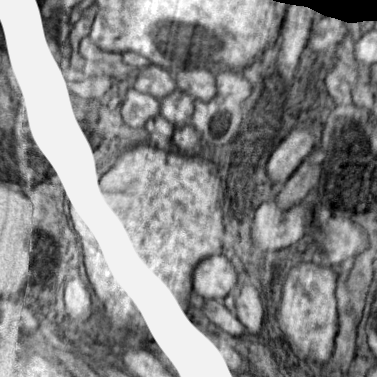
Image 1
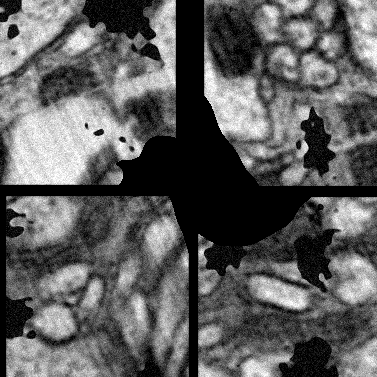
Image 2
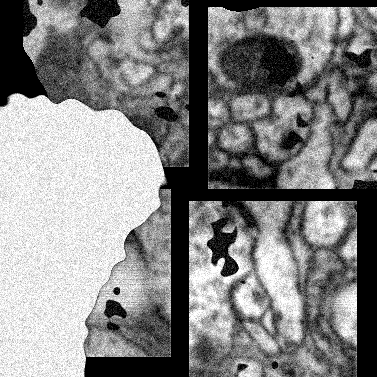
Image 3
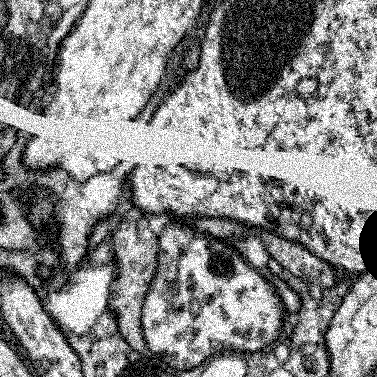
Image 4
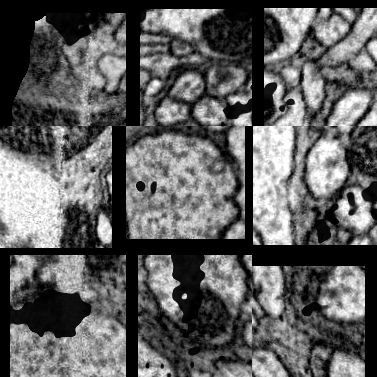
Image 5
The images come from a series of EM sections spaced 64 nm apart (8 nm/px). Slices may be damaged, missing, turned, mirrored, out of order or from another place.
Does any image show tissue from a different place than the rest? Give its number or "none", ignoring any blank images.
4

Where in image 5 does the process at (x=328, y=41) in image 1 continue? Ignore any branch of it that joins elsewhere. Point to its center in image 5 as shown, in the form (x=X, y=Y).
(x=329, y=34)

